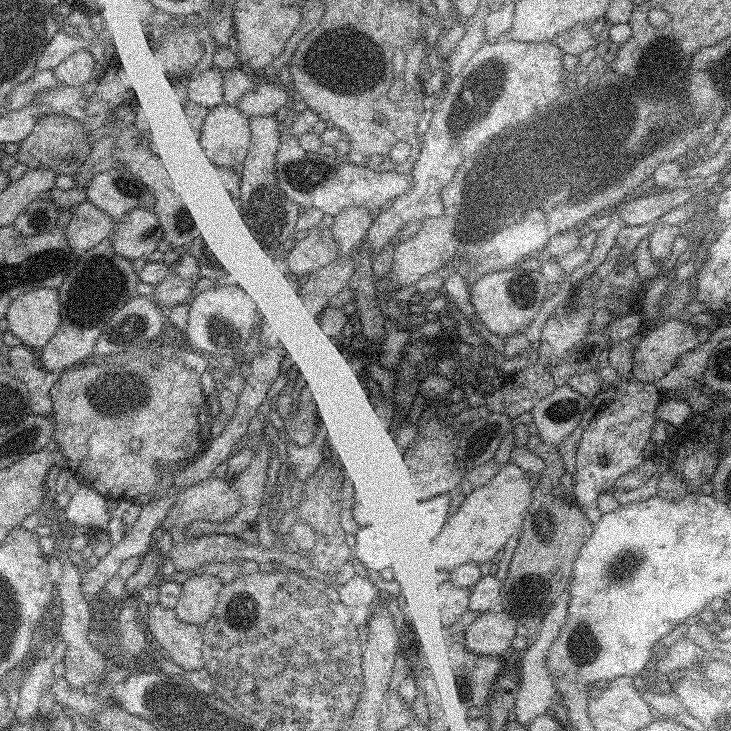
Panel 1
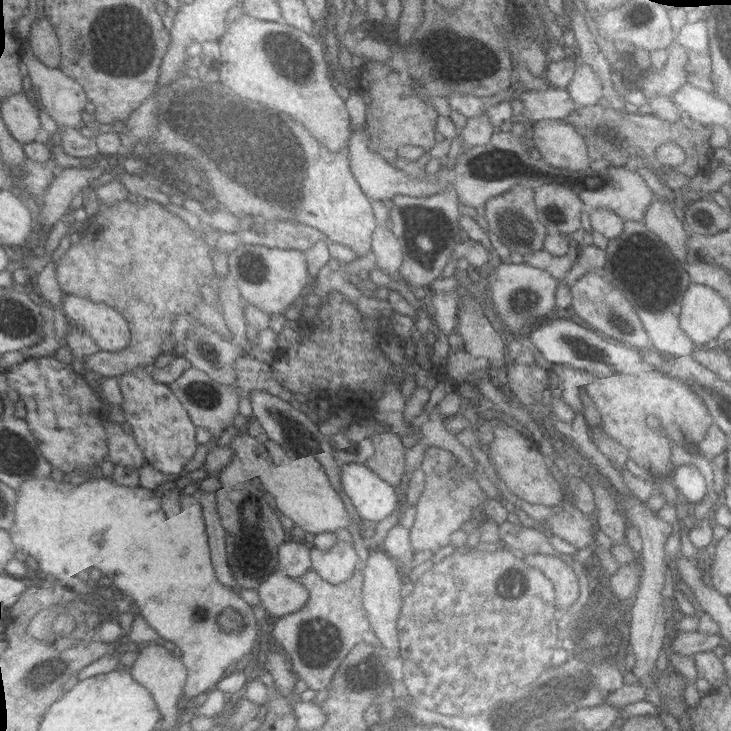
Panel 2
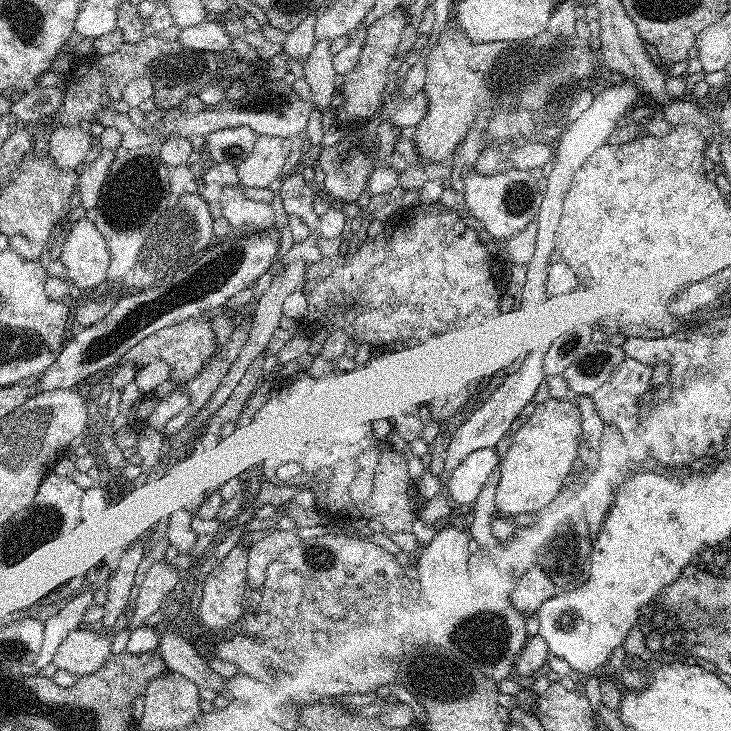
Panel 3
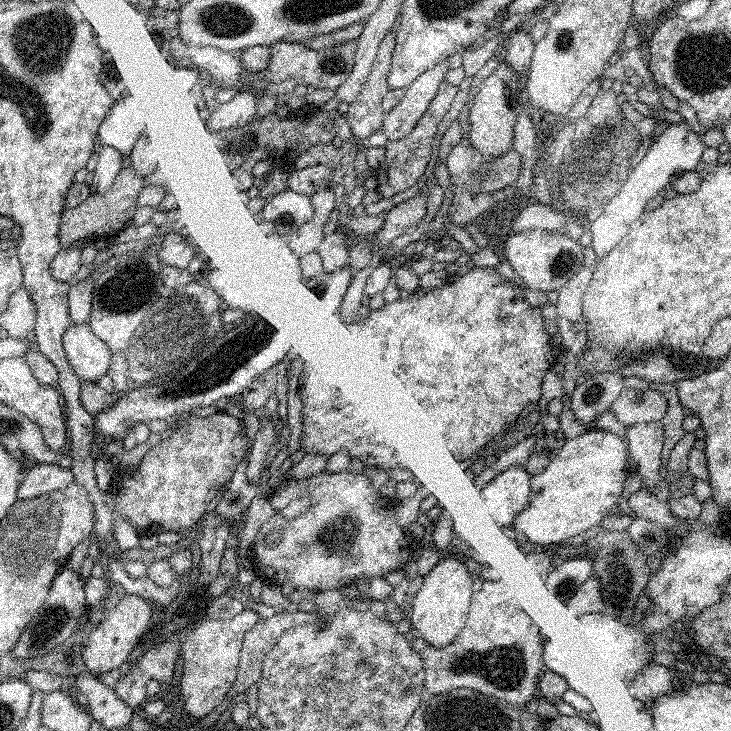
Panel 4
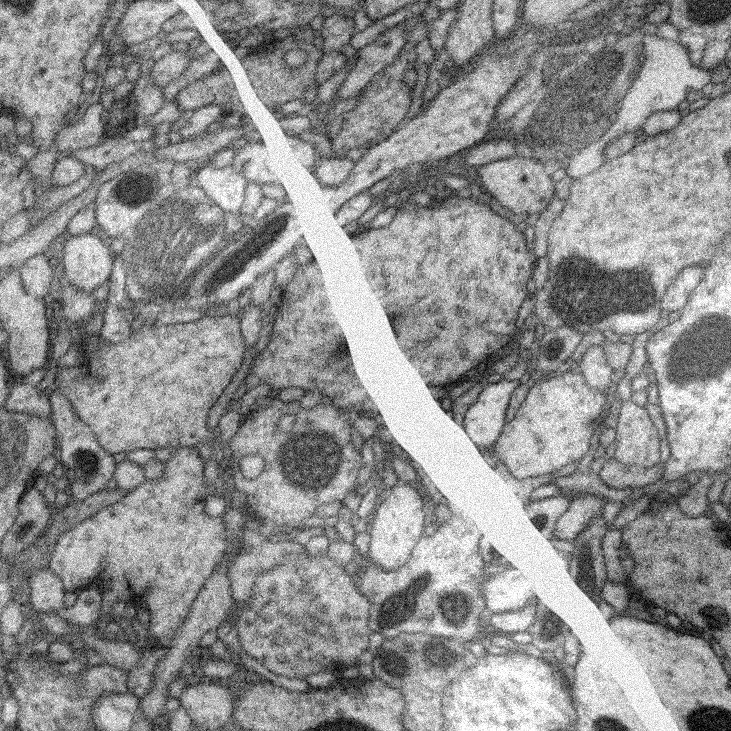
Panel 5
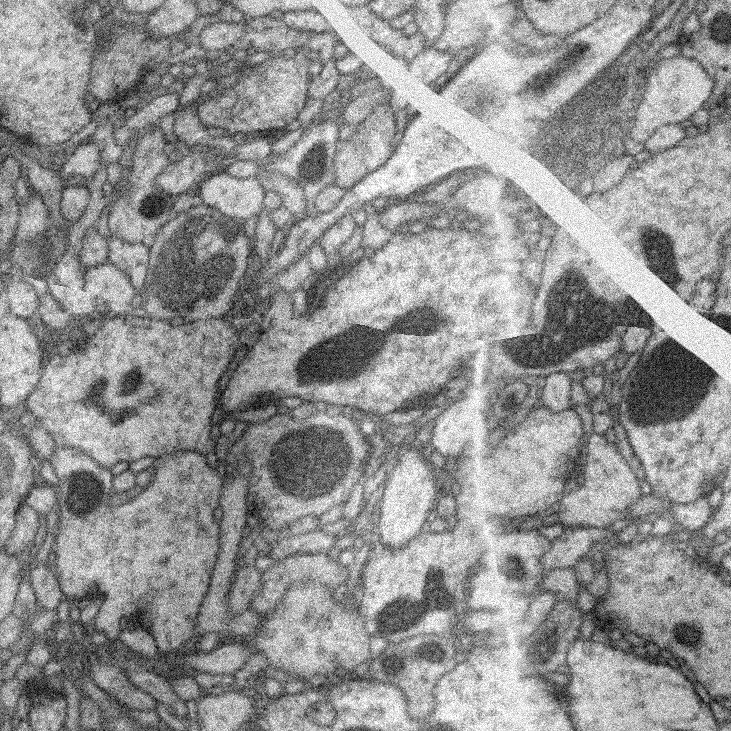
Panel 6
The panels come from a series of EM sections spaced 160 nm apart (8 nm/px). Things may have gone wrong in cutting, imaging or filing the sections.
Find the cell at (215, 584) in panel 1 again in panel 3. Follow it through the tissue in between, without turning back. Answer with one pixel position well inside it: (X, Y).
(263, 554)

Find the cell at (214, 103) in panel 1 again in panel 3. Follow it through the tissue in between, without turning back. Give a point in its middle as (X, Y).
(185, 3)

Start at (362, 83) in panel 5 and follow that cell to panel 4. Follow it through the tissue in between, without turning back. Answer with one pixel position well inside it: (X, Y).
(399, 123)

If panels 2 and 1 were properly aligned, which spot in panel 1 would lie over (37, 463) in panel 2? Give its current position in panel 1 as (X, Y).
(722, 496)

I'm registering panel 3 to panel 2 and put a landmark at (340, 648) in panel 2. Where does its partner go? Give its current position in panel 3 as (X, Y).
(467, 648)

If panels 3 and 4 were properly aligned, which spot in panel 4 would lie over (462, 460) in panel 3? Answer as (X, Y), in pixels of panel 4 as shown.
(484, 489)

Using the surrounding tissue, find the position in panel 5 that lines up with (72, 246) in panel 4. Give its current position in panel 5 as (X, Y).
(79, 145)

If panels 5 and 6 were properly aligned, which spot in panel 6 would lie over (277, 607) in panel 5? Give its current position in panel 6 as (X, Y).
(278, 614)

